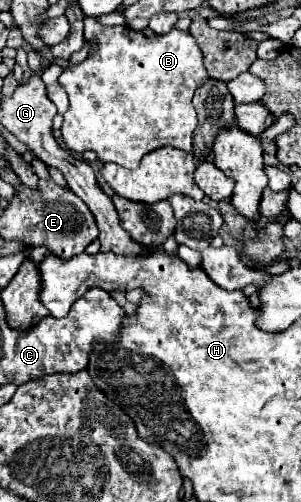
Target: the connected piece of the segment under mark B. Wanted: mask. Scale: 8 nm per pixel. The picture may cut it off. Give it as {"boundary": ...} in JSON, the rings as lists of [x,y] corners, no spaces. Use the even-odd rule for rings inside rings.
{"boundary":[[[85,16],[85,38],[93,38],[97,40],[99,44],[99,50],[89,56],[85,62],[77,64],[77,66],[69,66],[63,70],[63,74],[59,76],[59,84],[65,88],[67,96],[69,96],[69,110],[63,114],[65,122],[61,126],[61,134],[63,134],[63,142],[67,146],[67,150],[71,152],[85,152],[85,150],[93,150],[97,154],[97,158],[101,162],[115,162],[115,164],[121,164],[125,168],[137,168],[139,166],[139,160],[147,154],[147,152],[153,152],[157,148],[163,148],[163,146],[175,146],[175,148],[181,148],[189,154],[193,154],[193,130],[197,126],[197,114],[193,110],[193,104],[191,104],[191,98],[193,98],[193,92],[199,84],[203,84],[209,76],[207,76],[207,70],[203,66],[203,56],[201,56],[201,50],[197,46],[197,42],[193,40],[193,36],[189,32],[179,32],[177,28],[173,28],[169,34],[163,34],[163,36],[155,36],[155,38],[147,38],[145,34],[141,32],[135,32],[131,28],[125,28],[125,26],[101,26],[97,24],[93,18]]]}

